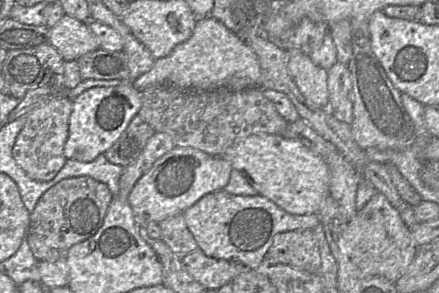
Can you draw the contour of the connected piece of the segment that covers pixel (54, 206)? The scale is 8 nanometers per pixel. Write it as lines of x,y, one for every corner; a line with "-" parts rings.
88,176
64,179
48,189
30,213
26,241
38,262
63,261
75,244
93,237
101,228
114,196
108,186

